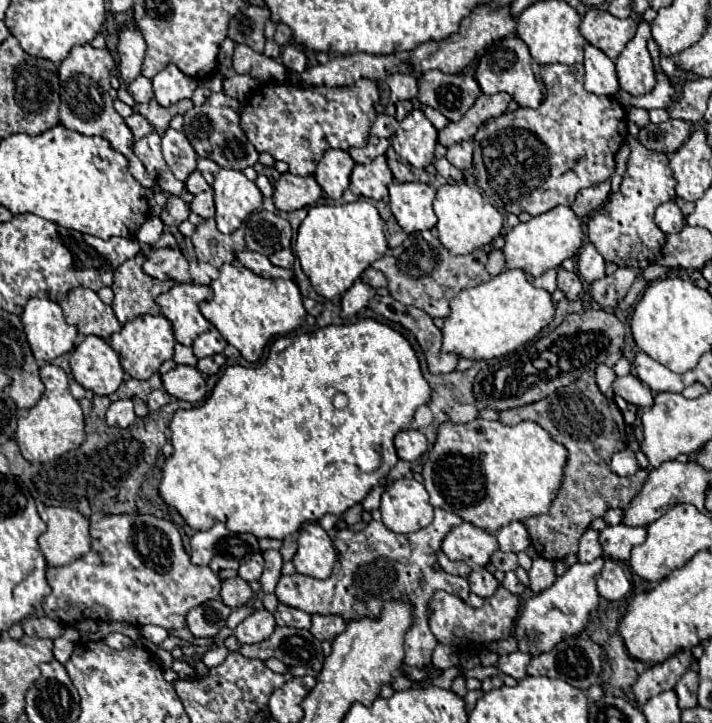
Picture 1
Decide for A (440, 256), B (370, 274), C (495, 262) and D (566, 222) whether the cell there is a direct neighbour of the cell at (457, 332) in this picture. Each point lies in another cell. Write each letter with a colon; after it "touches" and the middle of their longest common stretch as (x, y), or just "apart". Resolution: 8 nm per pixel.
A: touches (460, 292)
B: apart
C: touches (499, 273)
D: touches (522, 271)

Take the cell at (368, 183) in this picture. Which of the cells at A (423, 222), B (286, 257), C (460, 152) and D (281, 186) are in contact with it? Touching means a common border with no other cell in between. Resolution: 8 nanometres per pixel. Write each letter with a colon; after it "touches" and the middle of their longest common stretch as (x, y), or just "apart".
A: touches (387, 190)
B: apart
C: apart
D: apart

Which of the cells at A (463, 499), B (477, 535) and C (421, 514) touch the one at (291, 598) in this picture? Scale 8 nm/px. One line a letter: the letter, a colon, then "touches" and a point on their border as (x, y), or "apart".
A: touches (450, 511)
B: touches (448, 532)
C: touches (413, 531)

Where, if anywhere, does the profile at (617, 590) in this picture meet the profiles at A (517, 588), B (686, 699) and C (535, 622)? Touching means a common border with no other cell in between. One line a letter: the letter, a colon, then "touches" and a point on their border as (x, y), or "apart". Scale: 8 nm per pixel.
A: apart
B: apart
C: touches (597, 579)

